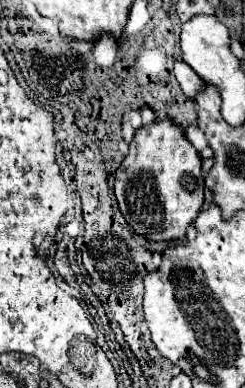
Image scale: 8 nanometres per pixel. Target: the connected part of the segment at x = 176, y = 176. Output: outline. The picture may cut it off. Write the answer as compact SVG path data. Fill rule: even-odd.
M171 119L153 121L139 129L129 153L115 171L115 197L129 227L149 241L183 239L203 205L201 157L187 141L183 129Z

